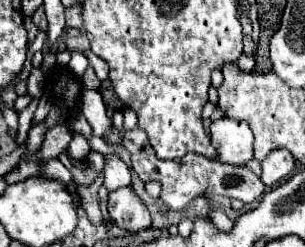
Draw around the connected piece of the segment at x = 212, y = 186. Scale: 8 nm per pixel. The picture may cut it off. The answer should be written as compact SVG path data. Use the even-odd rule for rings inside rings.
M140 128L124 132L122 134L122 146L130 152L132 170L138 174L138 178L142 182L156 180L162 184L160 200L164 202L164 206L168 210L184 210L194 198L204 196L204 194L222 194L228 198L242 200L244 204L250 204L250 202L258 200L266 188L264 182L250 168L220 164L218 160L210 160L210 158L194 154L194 152L184 154L182 158L174 158L174 160L160 160L154 154L154 148L150 146L150 142L146 138L146 132Z

